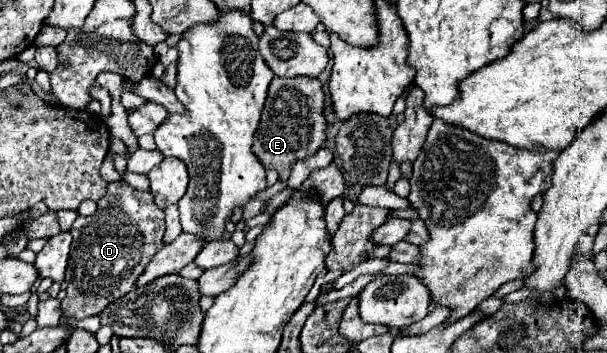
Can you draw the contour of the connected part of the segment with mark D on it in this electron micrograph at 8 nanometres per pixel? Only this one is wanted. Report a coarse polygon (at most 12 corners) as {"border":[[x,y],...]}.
{"border":[[109,184],[71,226],[63,316],[135,290],[165,246],[151,192]]}

